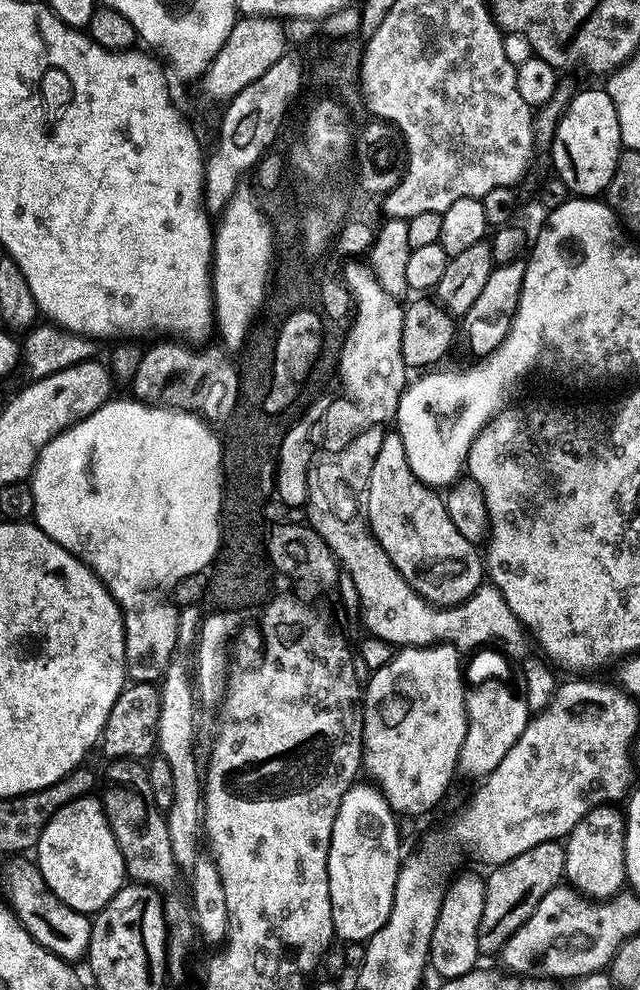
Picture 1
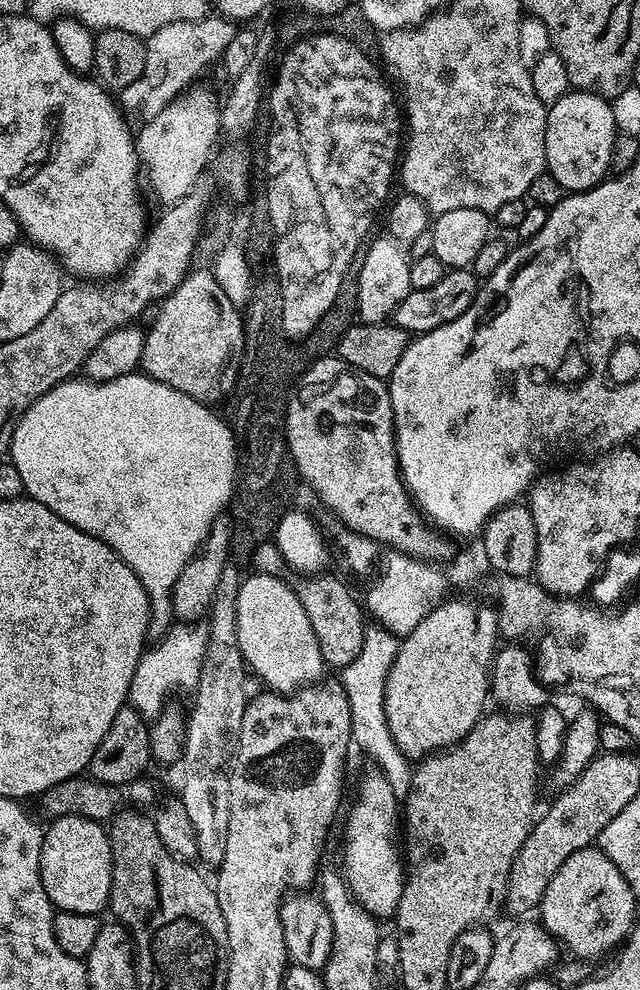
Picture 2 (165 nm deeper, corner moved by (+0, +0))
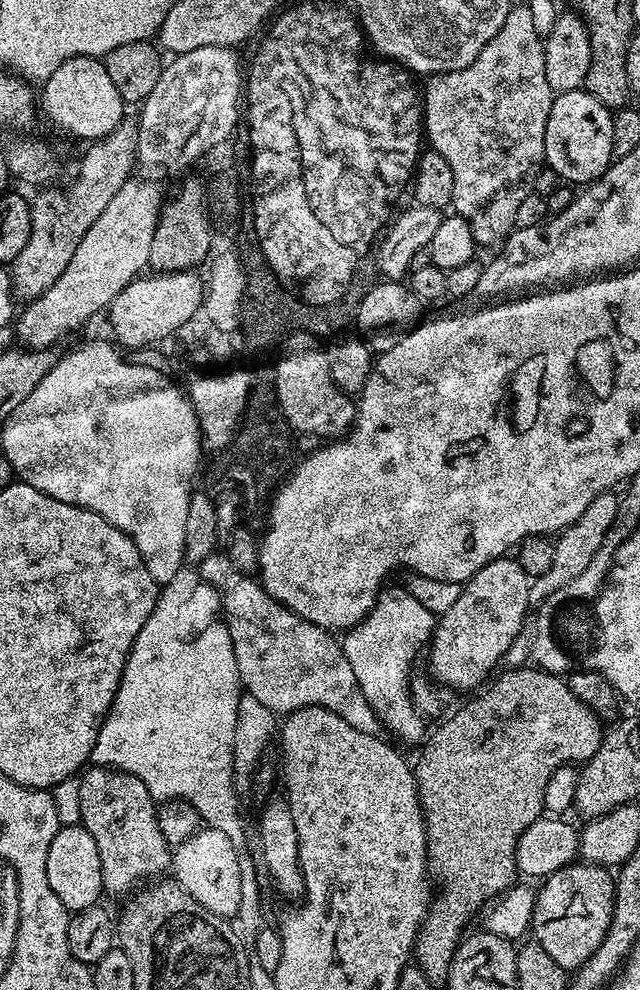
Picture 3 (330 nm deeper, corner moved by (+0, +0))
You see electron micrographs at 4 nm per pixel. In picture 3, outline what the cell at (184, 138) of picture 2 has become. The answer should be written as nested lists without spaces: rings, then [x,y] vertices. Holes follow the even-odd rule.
[[[128,179],[122,190],[110,198],[106,210],[98,214],[94,226],[90,226],[82,242],[78,242],[78,250],[74,250],[74,258],[66,262],[66,270],[58,274],[58,282],[23,305],[24,313],[21,316],[19,313],[14,329],[21,340],[17,341],[25,349],[51,349],[52,344],[82,327],[91,316],[99,312],[101,315],[112,299],[148,268],[150,241],[154,238],[160,210],[166,203],[166,192],[164,196],[158,185],[143,184],[136,179]]]

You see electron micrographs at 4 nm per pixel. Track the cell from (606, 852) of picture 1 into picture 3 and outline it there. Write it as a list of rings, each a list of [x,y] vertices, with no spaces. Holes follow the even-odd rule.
[[[573,862],[567,864],[562,870],[543,877],[541,888],[536,892],[536,905],[532,915],[530,929],[534,940],[542,944],[543,949],[558,962],[559,966],[567,970],[581,968],[602,946],[602,938],[606,938],[606,930],[612,924],[612,911],[614,910],[614,898],[616,897],[616,881],[613,873],[607,867],[587,862]]]

